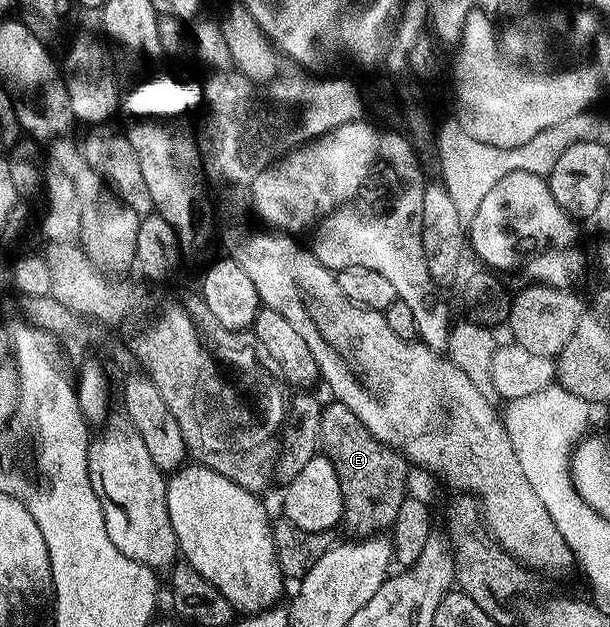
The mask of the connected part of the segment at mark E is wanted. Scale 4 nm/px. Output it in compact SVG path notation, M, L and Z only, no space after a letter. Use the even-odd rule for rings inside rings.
M330 401L330 406L322 405L317 415L317 441L319 450L324 457L328 458L335 470L338 480L343 508L343 526L346 526L354 535L354 539L372 539L382 532L388 531L393 525L399 506L407 495L405 489L405 466L406 459L402 458L396 450L393 450L385 442L379 441L370 430L366 428L342 402Z

